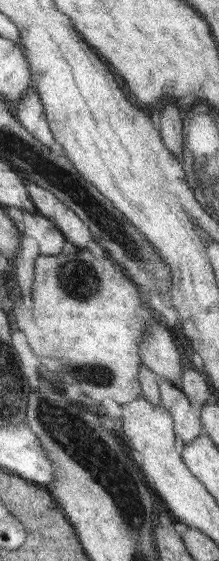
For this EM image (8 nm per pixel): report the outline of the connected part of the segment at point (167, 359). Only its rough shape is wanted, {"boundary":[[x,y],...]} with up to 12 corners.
{"boundary":[[154,323],[140,345],[142,365],[178,385],[184,369],[172,331]]}

